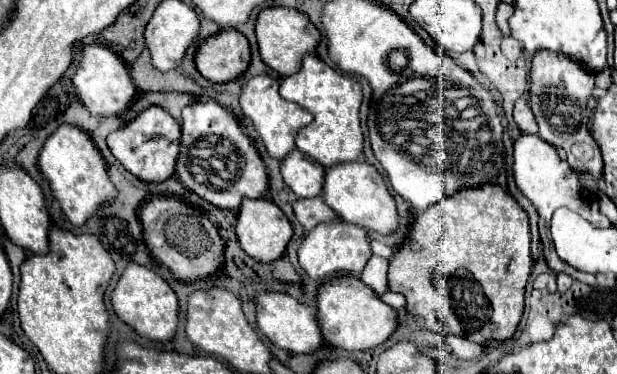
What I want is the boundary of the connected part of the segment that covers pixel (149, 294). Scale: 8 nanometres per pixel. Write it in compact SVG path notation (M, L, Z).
M130 263L124 269L122 277L118 279L110 301L116 315L124 323L134 327L142 337L148 337L154 341L170 341L174 337L174 331L178 325L178 299L176 299L176 293L170 289L170 285L152 269Z

